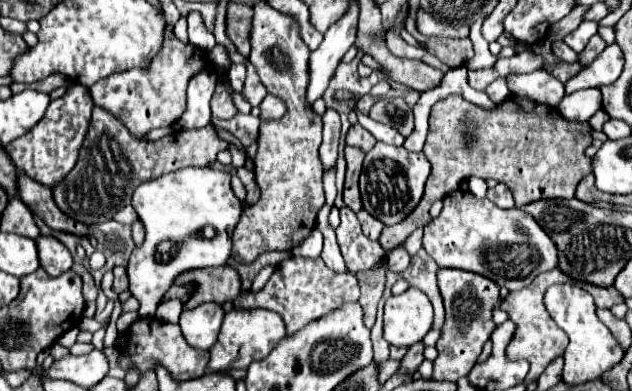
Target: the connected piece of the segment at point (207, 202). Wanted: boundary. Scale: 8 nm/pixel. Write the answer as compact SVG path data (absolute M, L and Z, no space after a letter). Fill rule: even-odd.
M184 168L170 174L164 174L156 180L142 182L134 196L132 206L138 212L144 228L146 238L144 244L138 246L128 262L128 278L130 278L130 292L140 302L140 318L150 318L156 314L156 308L164 296L164 292L172 286L174 278L192 268L206 268L206 266L222 266L232 254L232 230L242 214L242 204L230 186L230 172L210 170L210 168ZM212 226L216 230L214 238L202 238L202 228Z

